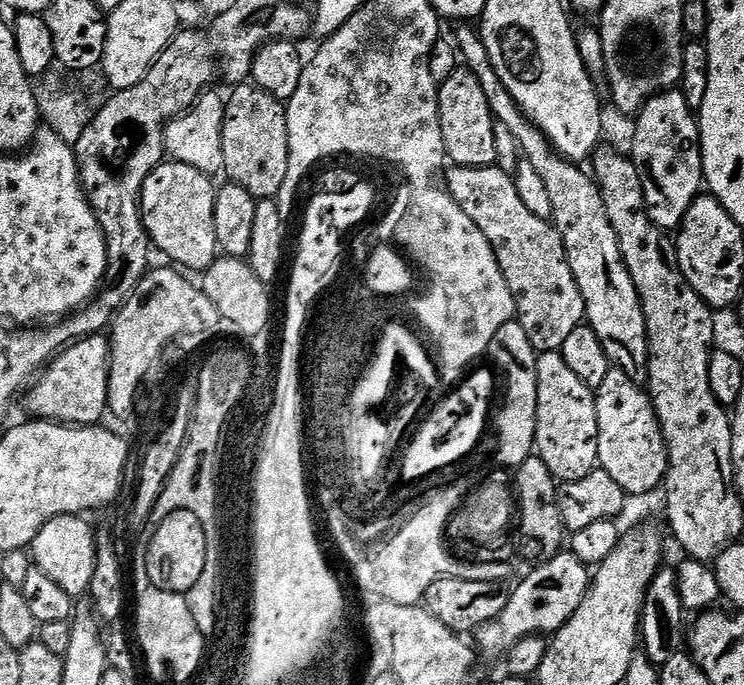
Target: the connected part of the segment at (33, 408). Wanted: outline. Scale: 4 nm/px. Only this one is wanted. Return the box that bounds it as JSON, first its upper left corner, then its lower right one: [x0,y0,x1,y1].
[28,335,110,427]

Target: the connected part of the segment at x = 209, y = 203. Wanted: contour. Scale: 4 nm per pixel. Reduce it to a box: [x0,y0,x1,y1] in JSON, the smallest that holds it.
[140,162,218,274]

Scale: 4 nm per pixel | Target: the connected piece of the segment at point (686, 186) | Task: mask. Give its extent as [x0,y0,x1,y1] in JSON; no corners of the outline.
[630,90,704,232]

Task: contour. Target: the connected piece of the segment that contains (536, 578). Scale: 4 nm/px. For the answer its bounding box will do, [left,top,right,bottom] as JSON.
[490,550,590,646]

